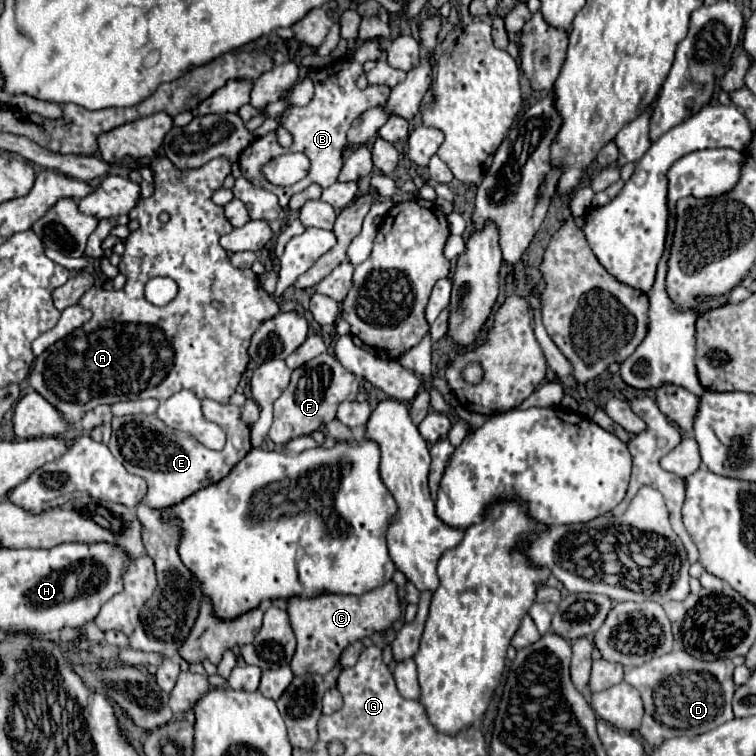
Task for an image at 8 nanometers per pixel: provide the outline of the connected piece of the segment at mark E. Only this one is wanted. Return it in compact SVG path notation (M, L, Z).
M209 398L203 400L203 414L207 420L219 424L227 434L227 444L221 452L205 448L191 434L169 428L165 422L155 418L155 414L135 414L135 416L115 416L113 434L109 440L111 454L127 468L129 474L141 476L147 482L147 494L141 500L149 508L169 508L197 490L219 482L225 478L233 466L245 458L251 450L249 426L241 418L241 408L233 404L217 404Z

